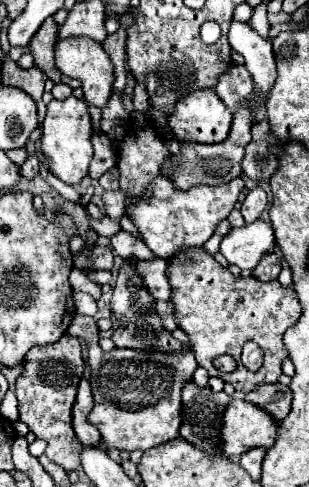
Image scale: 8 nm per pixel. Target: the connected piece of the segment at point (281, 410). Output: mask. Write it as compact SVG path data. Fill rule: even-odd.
M280 382L278 384L260 384L260 388L254 388L252 392L248 392L244 400L262 408L264 412L272 416L272 420L276 420L276 424L280 424L290 412L292 390L290 386L284 386Z

